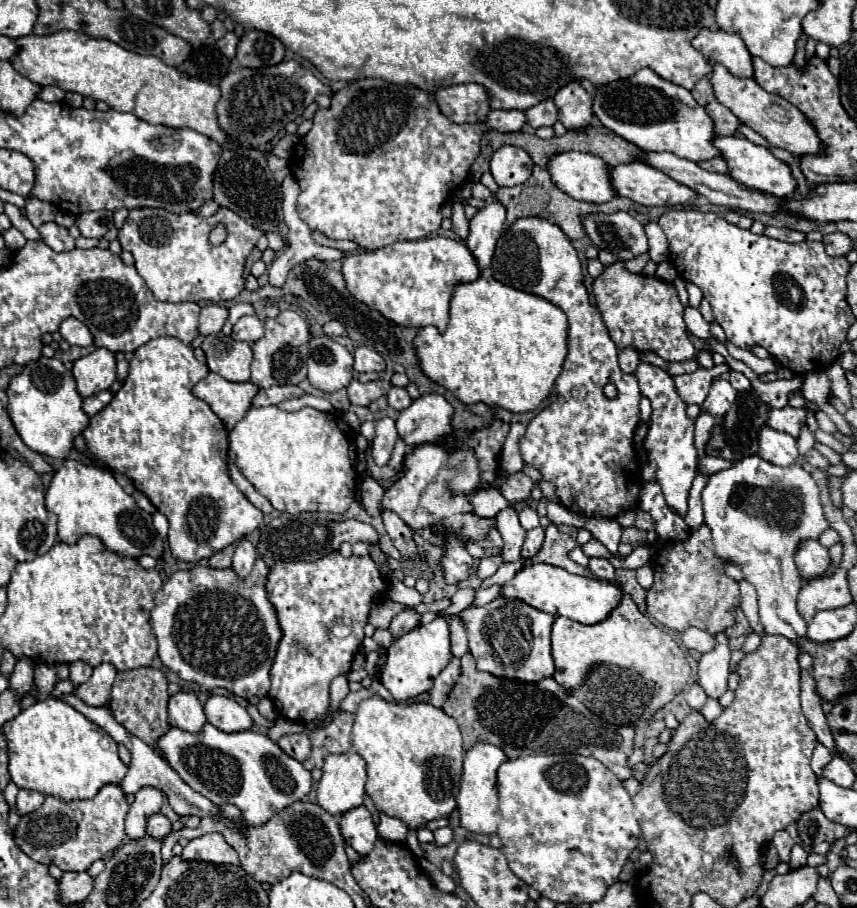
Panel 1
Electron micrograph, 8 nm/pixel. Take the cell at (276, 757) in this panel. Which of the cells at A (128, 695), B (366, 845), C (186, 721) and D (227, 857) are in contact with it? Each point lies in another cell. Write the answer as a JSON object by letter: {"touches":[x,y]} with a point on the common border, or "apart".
{"A":{"touches":[161,736]},"B":"apart","C":{"touches":[189,731]},"D":"apart"}

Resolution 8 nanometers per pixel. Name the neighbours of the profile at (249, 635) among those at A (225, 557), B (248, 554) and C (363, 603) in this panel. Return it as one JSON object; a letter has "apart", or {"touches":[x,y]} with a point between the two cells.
{"A":{"touches":[219,568]},"B":{"touches":[246,575]},"C":{"touches":[279,625]}}

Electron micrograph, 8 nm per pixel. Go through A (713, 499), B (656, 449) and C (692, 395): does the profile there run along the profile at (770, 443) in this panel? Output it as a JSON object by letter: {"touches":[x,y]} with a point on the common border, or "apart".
{"A":{"touches":[774,463]},"B":"apart","C":"apart"}

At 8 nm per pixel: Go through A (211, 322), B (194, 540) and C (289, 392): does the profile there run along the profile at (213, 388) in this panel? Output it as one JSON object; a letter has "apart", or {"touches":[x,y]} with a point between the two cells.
{"A":"apart","B":{"touches":[207,403]},"C":{"touches":[254,397]}}

